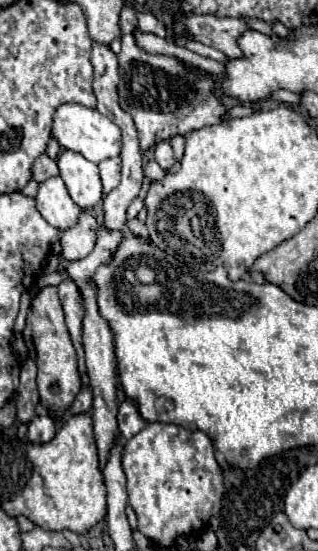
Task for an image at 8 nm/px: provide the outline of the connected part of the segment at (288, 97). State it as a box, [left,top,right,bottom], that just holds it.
[269,88,299,106]

